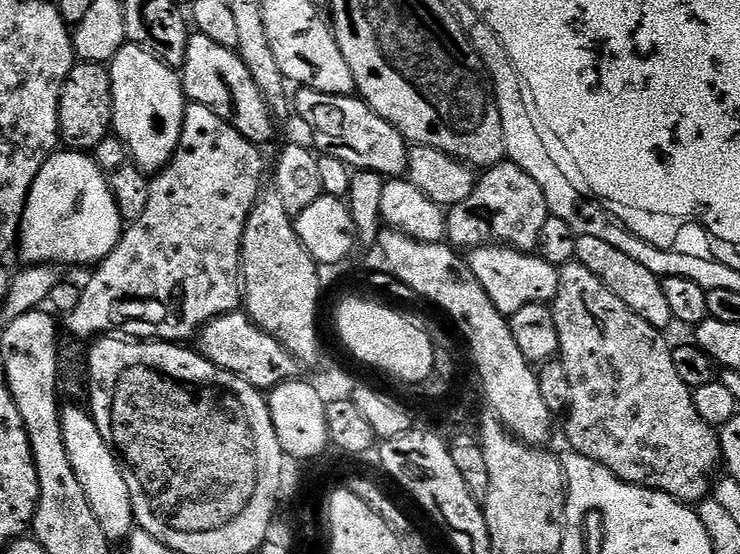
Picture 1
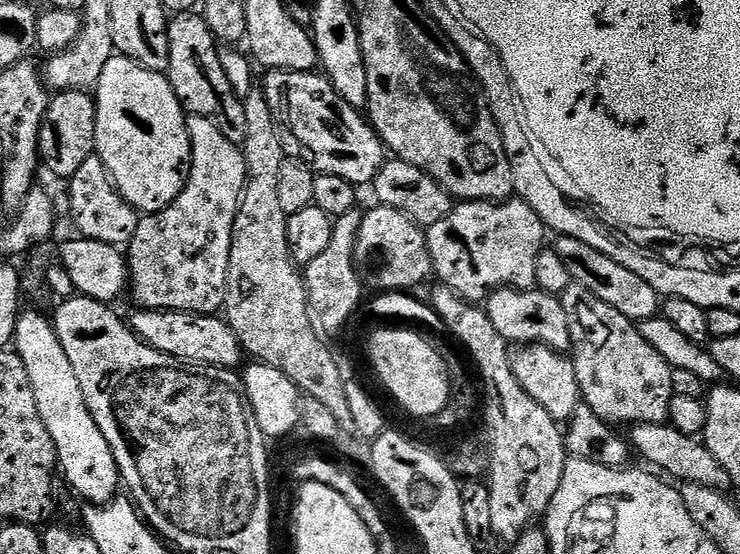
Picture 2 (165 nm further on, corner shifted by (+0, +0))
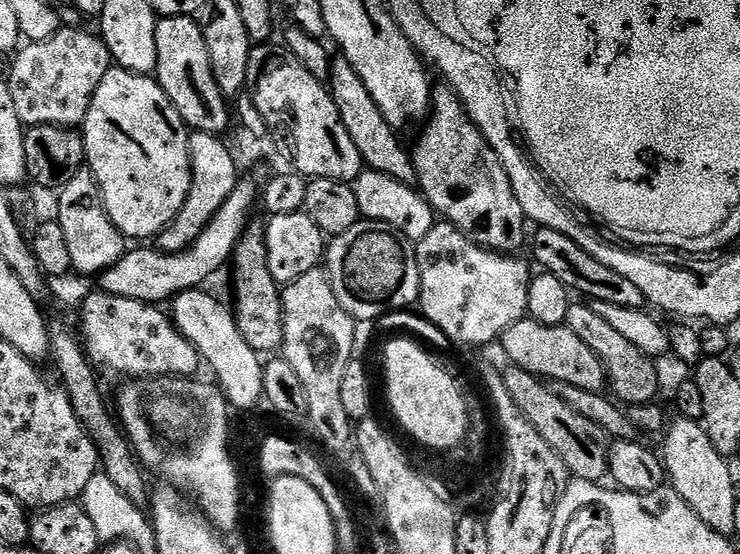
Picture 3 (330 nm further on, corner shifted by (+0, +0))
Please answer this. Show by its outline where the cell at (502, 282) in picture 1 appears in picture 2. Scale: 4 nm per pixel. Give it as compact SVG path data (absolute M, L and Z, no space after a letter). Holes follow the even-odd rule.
M498 288L488 293L486 311L490 322L494 322L494 330L498 330L509 345L544 344L561 354L571 349L570 326L560 296L551 296L549 292L539 290Z

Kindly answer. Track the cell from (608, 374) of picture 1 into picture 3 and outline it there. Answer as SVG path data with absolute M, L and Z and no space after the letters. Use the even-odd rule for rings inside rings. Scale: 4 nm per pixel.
M573 302L570 306L566 327L574 330L574 334L578 334L578 338L582 338L582 342L586 342L586 346L590 346L594 354L598 354L608 375L607 387L610 392L612 388L611 395L628 406L653 403L657 399L656 391L660 388L660 372L652 365L655 364L653 357L642 354L638 346L633 346L624 335L618 334L618 330L612 329L599 314L594 314L594 310L587 303L580 303L584 302Z

